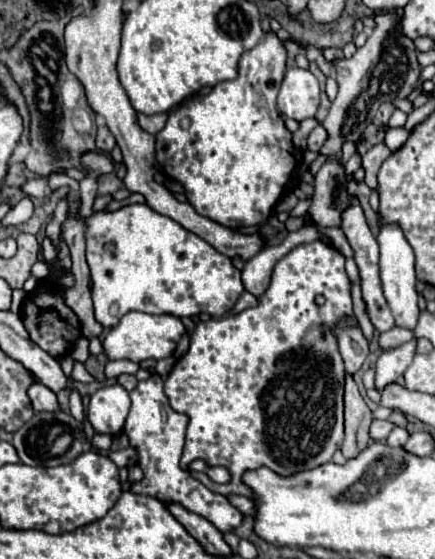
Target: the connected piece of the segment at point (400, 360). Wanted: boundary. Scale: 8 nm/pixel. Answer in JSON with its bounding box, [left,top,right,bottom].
[375,339,417,391]

